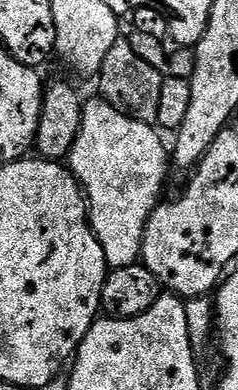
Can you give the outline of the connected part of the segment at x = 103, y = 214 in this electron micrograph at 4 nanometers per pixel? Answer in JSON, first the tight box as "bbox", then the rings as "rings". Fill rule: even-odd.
{"bbox":[67,97,171,268],"rings":[[[95,97],[89,103],[86,102],[81,109],[81,128],[79,129],[79,137],[75,141],[73,148],[69,150],[67,156],[67,166],[72,171],[78,183],[81,185],[82,191],[85,192],[87,200],[87,218],[89,220],[89,226],[92,227],[95,237],[99,241],[99,245],[103,245],[103,257],[106,264],[110,268],[126,267],[132,263],[138,262],[141,257],[141,246],[143,245],[143,233],[145,232],[145,226],[147,221],[151,217],[151,213],[157,208],[158,203],[162,202],[163,195],[161,195],[161,182],[165,179],[165,174],[171,171],[171,155],[167,150],[167,143],[164,143],[160,139],[158,128],[152,123],[144,123],[141,120],[135,120],[132,116],[125,114],[117,108],[113,108],[107,100],[102,97]]]}

